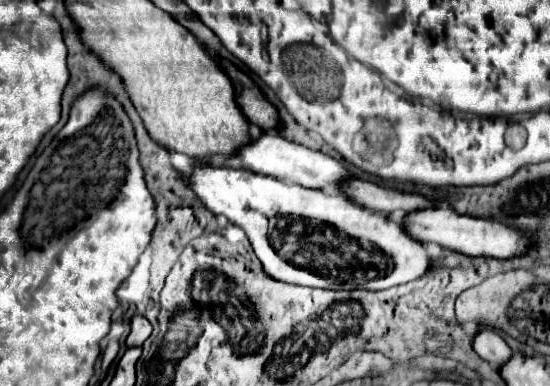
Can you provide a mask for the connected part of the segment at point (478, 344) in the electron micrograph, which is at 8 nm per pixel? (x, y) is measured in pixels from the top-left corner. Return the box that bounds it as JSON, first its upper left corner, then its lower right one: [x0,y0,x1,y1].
[473,330,513,368]

